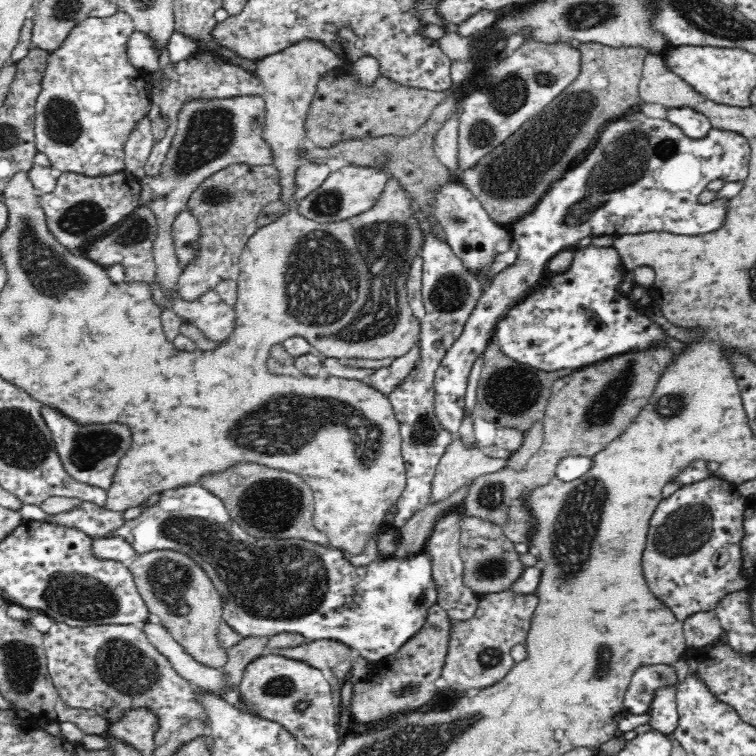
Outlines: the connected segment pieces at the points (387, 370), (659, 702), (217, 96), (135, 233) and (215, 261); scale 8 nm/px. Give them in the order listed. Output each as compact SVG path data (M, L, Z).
M416 344L404 356L393 358L389 365L379 368L372 377L368 378L367 383L387 395L392 387L408 376L408 372L412 370L418 358L418 352L420 352L420 346Z
M675 687L660 688L647 712L650 715L648 724L655 731L660 731L664 735L673 734L676 730L676 724L678 724L679 717L675 696Z
M204 52L192 54L184 60L180 60L174 66L167 65L163 72L165 72L166 78L168 78L167 83L165 85L160 83L161 73L157 72L155 79L152 79L155 81L155 88L151 95L151 102L160 108L160 112L168 115L170 124L166 128L164 138L155 141L152 154L149 156L144 168L145 173L152 178L162 172L164 160L171 147L172 140L176 136L178 115L183 105L194 102L194 100L197 102L207 102L208 100L235 99L239 96L262 96L265 93L265 88L256 74L244 72L241 68L230 66L221 58Z
M141 204L131 215L118 223L106 237L99 239L92 246L88 246L84 254L88 259L92 259L105 267L122 264L125 267L126 279L148 283L152 289L152 296L155 302L164 309L165 305L169 304L169 300L165 300L164 291L154 283L156 266L152 257L152 248L154 240L156 240L156 233L157 218L154 211Z
M229 164L196 187L187 208L200 221L201 250L195 263L184 269L177 284L178 295L184 303L199 301L201 296L215 290L220 282L236 280L242 250L258 228L258 213L265 205L278 200L279 194L277 170L272 164Z

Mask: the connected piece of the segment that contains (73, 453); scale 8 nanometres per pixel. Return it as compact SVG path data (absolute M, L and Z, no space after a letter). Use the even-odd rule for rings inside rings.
M44 406L42 412L65 473L78 482L106 490L111 485L118 458L124 456L130 446L130 432L120 424L80 426L66 416L60 416L58 412L50 412Z

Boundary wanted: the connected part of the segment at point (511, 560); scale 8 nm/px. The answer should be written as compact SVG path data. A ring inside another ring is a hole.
M467 517L460 526L460 556L464 565L464 583L475 593L481 595L510 588L522 575L525 565L519 559L515 543L504 536L500 525L492 522Z

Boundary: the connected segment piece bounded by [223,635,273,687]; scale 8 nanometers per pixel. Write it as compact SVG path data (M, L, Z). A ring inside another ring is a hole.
M268 635L247 636L227 649L228 660L223 669L228 673L228 683L232 687L238 687L248 664L260 656L273 654L273 650L268 647L269 637Z

